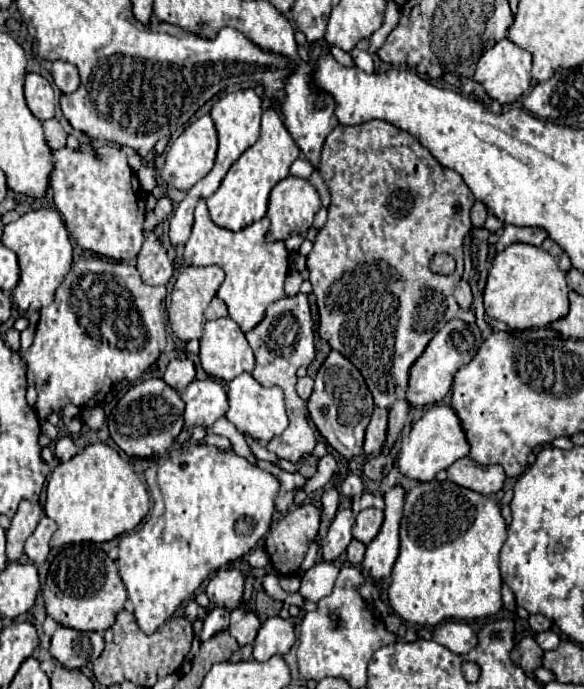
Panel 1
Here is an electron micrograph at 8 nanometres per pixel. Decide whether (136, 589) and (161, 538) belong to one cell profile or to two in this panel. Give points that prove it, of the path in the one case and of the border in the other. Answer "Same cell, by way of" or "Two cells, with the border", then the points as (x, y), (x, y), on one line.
Same cell, by way of (150, 564)

